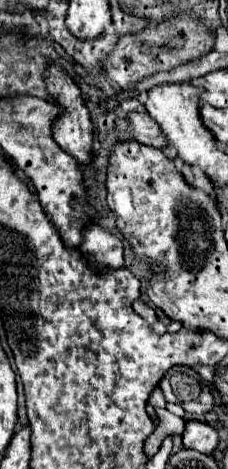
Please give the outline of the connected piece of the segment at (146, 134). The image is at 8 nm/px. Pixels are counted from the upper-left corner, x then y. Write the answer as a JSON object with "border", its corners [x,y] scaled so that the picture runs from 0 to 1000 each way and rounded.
{"border":[[[570,239],[553,252],[561,252],[561,260],[588,277],[588,294],[605,294],[605,303],[658,307],[684,316],[728,311],[728,290],[711,286],[702,269],[675,256],[658,256],[632,239]]]}

